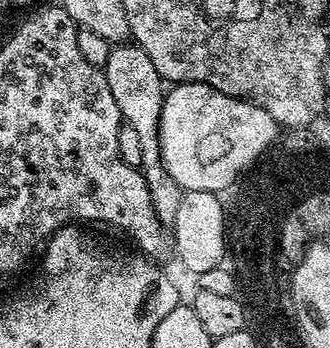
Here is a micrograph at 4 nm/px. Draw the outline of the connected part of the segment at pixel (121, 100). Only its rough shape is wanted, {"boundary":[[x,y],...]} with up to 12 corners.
{"boundary":[[132,41],[102,70],[121,120],[138,132],[142,170],[161,223],[182,188],[160,156],[166,94],[154,61]]}

